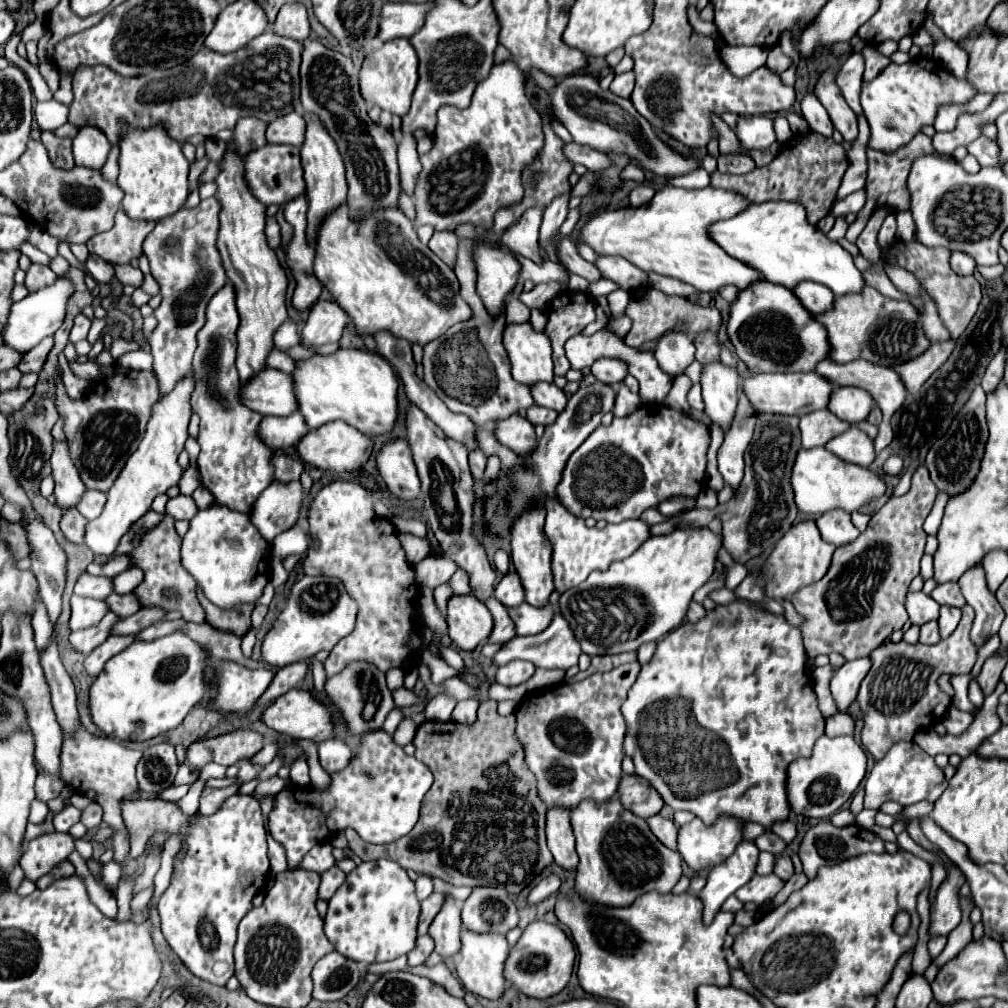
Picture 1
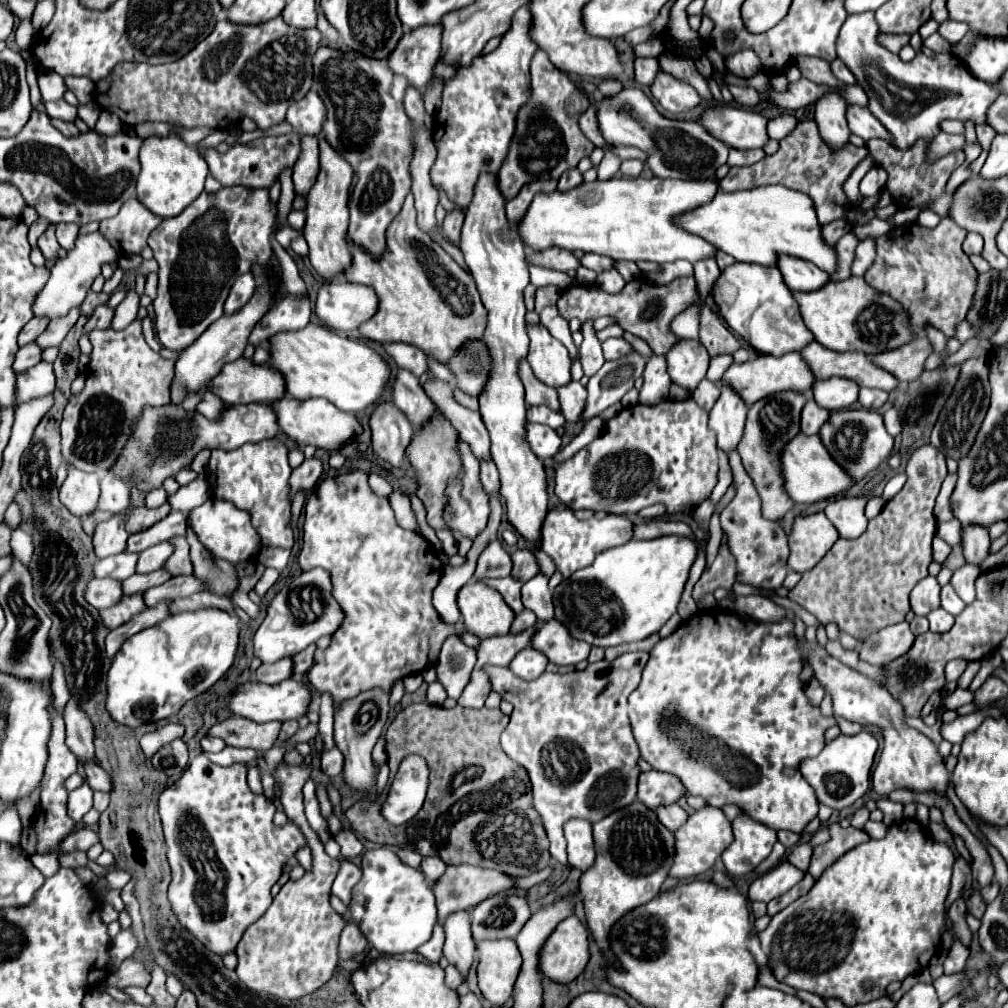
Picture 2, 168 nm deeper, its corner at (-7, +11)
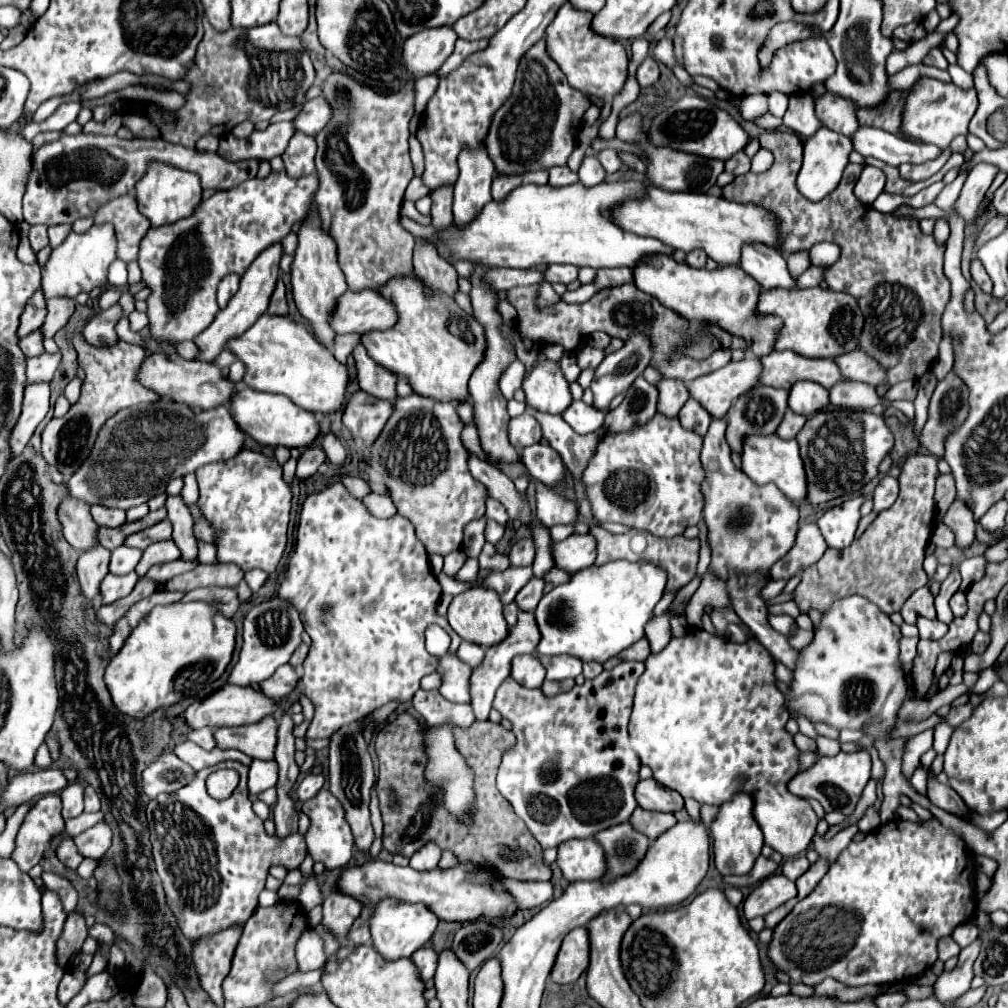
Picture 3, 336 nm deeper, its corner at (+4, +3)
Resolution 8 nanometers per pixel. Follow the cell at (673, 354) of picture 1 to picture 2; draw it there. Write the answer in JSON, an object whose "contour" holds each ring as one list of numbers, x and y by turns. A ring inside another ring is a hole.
{"contour":[[684,339,678,341,672,351,668,351,666,361,672,381,692,393,698,383,706,377,710,357,698,341]]}

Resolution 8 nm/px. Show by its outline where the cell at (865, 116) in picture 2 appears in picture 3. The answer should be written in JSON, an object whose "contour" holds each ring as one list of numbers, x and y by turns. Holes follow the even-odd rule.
{"contour":[[859,125,851,141,853,149,863,157,875,157,893,167,899,167,901,163,931,161,939,155,939,149,935,145,909,143,891,133,885,133,883,129,873,129,871,125]]}

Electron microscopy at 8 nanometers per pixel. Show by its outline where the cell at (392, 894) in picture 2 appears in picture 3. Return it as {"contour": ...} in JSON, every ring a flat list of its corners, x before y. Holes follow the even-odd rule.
{"contour":[[395,897,391,899,381,899,371,905,371,917,369,917,369,931,371,931,371,941,377,953,385,957,385,961,395,961,401,957,411,957,421,945,429,941,437,927,437,915,429,911,423,903,421,905,411,905,405,901,397,901]]}

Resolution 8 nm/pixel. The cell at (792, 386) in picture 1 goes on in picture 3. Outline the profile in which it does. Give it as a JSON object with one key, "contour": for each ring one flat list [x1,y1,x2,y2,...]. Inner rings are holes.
{"contour":[[745,355,745,359,737,363,729,363,715,373,697,377,687,383,689,393,697,399,715,419,723,419,733,401,747,393,749,389,759,385,761,377,761,361,753,355]]}

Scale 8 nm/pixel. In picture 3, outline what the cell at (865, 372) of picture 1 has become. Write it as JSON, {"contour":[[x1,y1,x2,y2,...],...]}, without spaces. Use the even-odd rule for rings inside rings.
{"contour":[[773,351,761,357,761,383,777,389,791,389,797,381,815,381,827,389,845,381,835,359,801,357,793,351]]}

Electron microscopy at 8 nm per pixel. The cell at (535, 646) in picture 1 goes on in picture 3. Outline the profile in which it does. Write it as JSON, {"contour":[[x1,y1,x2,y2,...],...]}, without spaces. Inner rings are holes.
{"contour":[[537,653,537,659,545,665,547,679,573,679,581,673,581,661,577,661,577,657,541,657,541,653]]}

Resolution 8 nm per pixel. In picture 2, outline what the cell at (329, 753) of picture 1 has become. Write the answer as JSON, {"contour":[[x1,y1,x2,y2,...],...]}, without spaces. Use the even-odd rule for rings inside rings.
{"contour":[[336,747,322,753,322,773,326,777,336,777,338,773,342,773,342,765,344,765,344,757]]}

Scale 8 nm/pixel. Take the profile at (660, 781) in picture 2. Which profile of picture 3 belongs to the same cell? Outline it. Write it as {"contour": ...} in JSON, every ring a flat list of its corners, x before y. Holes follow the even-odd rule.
{"contour":[[655,779,639,781,635,787,635,799,639,807,649,809,649,811,675,813,683,809,683,797,677,791,667,789,665,785,661,785]]}

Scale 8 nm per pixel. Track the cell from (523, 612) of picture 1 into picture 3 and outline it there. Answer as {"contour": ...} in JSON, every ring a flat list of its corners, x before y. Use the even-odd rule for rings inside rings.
{"contour":[[531,577,531,579,527,581,527,585,525,585,525,587,517,593,517,597,515,597,517,607,519,607,521,611,535,611,539,599,543,597,543,587,545,587,543,579]]}

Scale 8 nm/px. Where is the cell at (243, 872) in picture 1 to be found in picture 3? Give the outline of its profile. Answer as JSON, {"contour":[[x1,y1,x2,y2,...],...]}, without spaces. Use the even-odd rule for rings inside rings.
{"contour":[[223,761,213,767,201,769,193,775,193,781,189,781,189,785,183,785,177,793,157,795,153,799,153,859,163,881,169,907,173,909,173,915,189,941,211,937,213,933,221,933,235,925,243,927,257,909,257,897,265,887,269,867,281,865,285,869,297,869,303,863,305,855,305,837,301,833,293,833,289,837,265,833,263,821,251,809,251,801,247,795,247,767,237,761],[225,767,235,769,241,779,231,797,227,797,225,801,217,801,207,793,205,779,211,771]]}

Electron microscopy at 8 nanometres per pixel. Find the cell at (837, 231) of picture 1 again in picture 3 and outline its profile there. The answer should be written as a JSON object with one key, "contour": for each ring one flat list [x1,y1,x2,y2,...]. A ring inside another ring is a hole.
{"contour":[[797,251,797,253,787,255,787,265,789,265,793,277,799,277,807,267,811,267,809,251]]}

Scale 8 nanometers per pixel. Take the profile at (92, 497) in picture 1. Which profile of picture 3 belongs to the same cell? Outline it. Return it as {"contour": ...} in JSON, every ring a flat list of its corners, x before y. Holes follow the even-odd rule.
{"contour":[[93,505,91,515,97,525,107,525,107,527,121,527,125,523,125,511,121,509,111,509,103,505]]}

